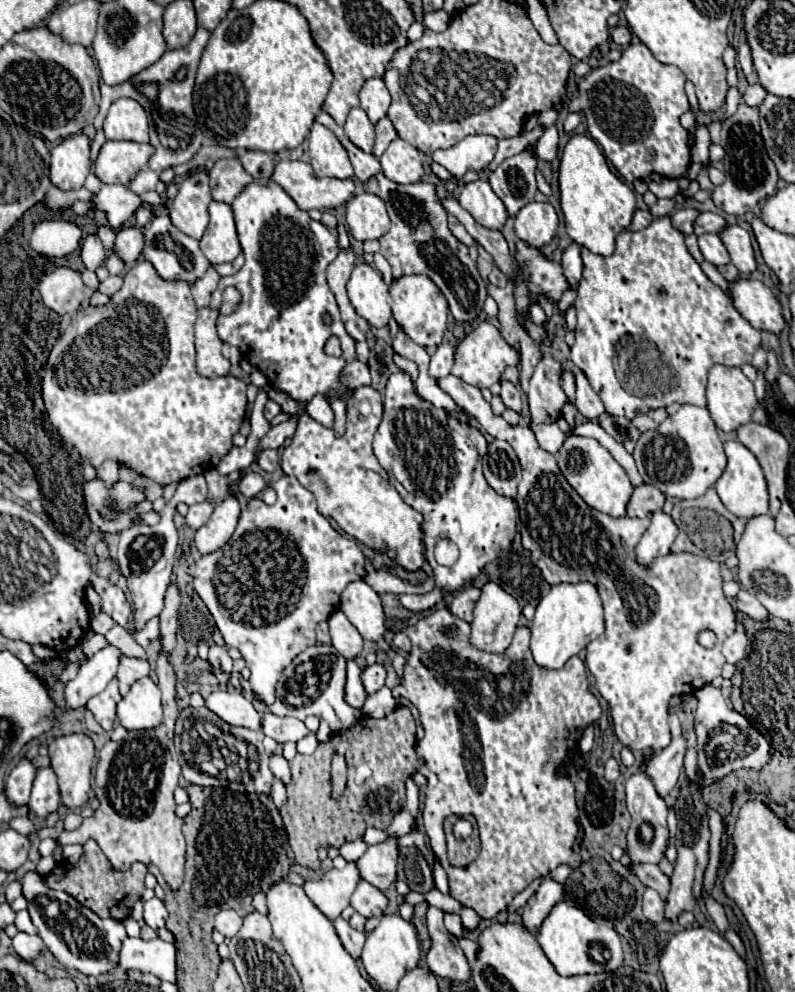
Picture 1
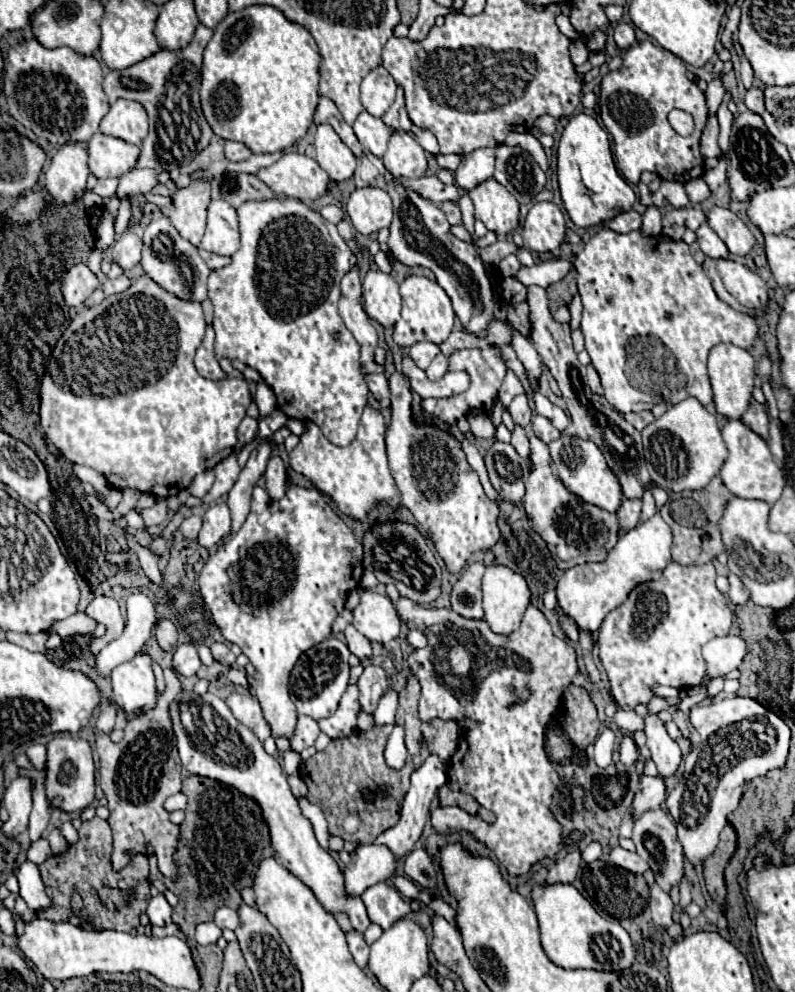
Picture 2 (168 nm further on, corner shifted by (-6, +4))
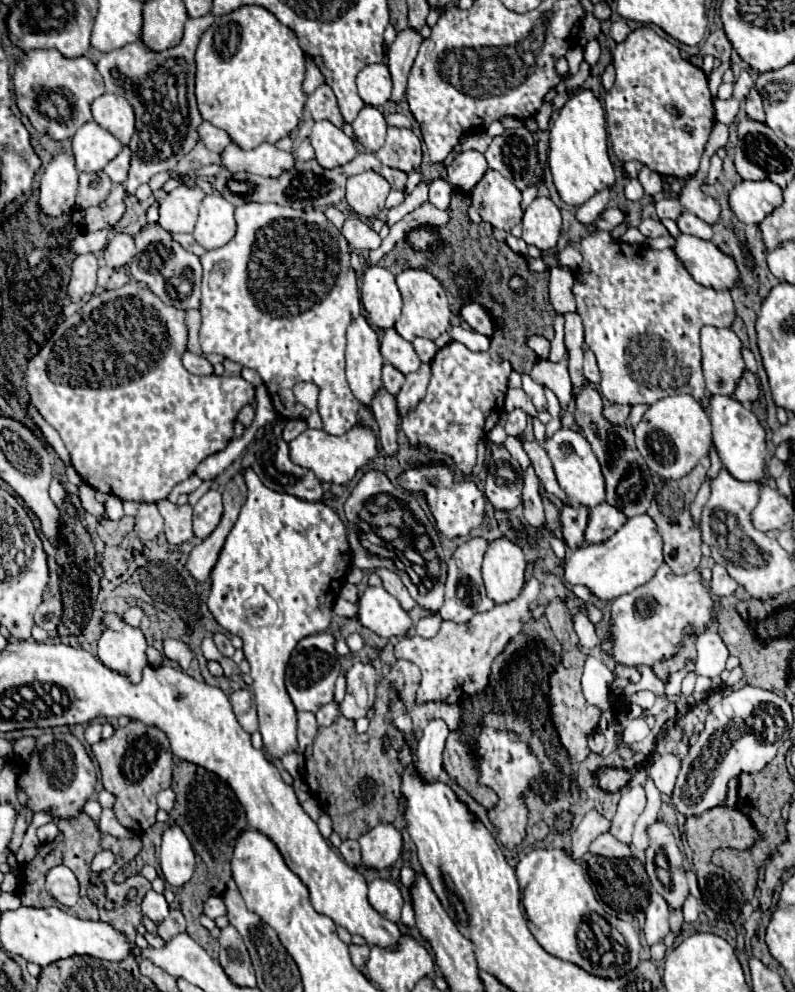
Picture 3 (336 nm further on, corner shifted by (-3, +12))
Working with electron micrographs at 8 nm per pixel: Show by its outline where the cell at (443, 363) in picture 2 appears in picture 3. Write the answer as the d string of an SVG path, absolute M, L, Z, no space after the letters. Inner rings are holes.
M422 364L420 370L412 372L406 376L404 386L400 388L400 392L394 396L396 398L396 406L398 406L398 414L406 416L412 408L418 406L418 402L424 398L426 394L426 386L430 380L430 366Z

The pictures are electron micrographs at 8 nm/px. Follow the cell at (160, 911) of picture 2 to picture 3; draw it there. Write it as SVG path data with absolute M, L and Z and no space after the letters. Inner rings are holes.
M150 890L142 900L142 914L148 916L154 924L160 924L168 916L168 904L162 894Z

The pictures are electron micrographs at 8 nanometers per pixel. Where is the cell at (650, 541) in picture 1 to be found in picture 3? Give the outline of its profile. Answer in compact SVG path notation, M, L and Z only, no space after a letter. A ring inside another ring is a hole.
M648 514L630 518L612 538L598 546L582 544L566 560L566 582L586 584L594 596L600 600L614 600L622 594L632 592L634 588L646 584L662 564L662 538L654 530L654 522Z

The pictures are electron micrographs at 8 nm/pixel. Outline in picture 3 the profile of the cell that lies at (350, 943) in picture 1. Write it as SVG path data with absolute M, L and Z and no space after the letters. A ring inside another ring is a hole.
M350 944L350 954L352 954L352 962L356 968L362 968L368 960L368 954L370 954L370 948L368 946L356 946L356 944Z

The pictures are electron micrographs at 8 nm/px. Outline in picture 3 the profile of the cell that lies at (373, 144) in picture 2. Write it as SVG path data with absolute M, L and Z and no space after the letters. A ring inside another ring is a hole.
M364 106L356 120L352 122L356 140L370 152L378 152L384 146L386 138L386 120L382 112L374 106Z

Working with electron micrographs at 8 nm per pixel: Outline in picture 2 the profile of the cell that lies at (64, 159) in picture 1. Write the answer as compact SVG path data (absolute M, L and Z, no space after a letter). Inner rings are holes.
M79 142L61 146L45 172L47 190L59 202L73 202L75 196L85 188L89 176L89 154Z

